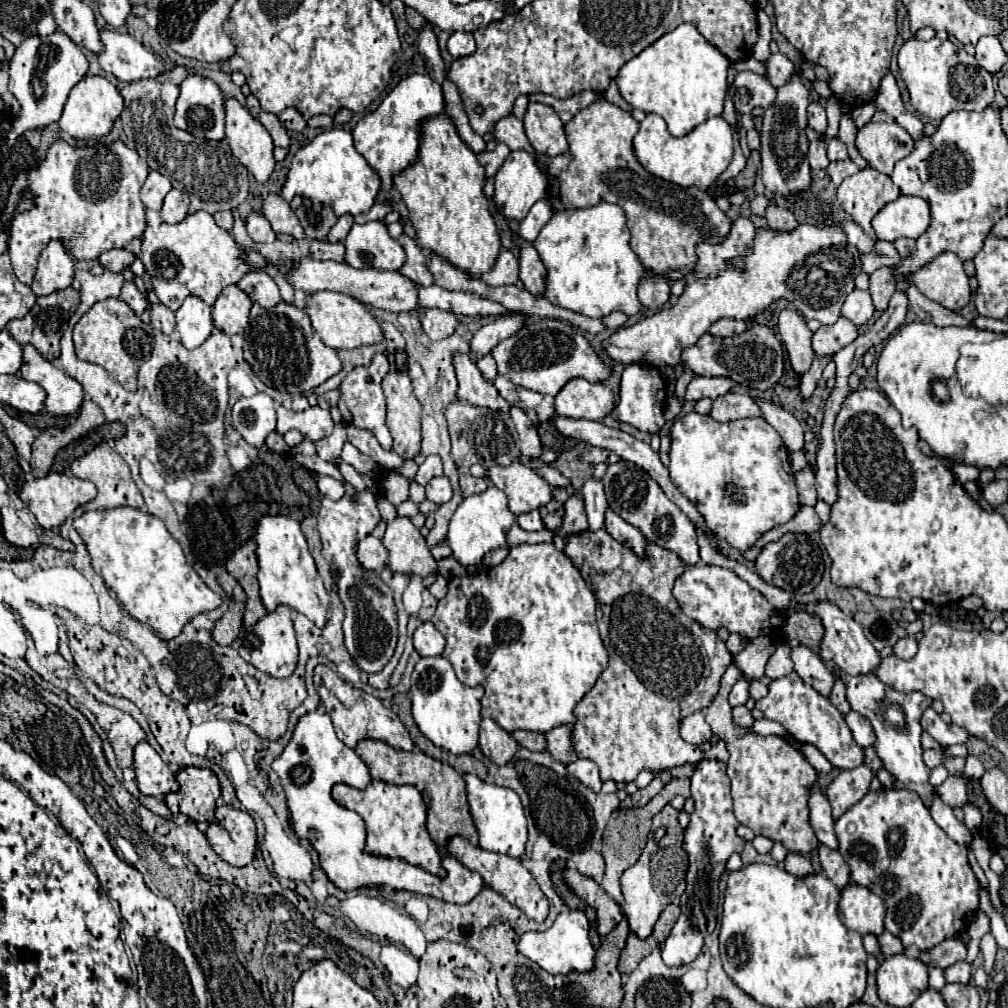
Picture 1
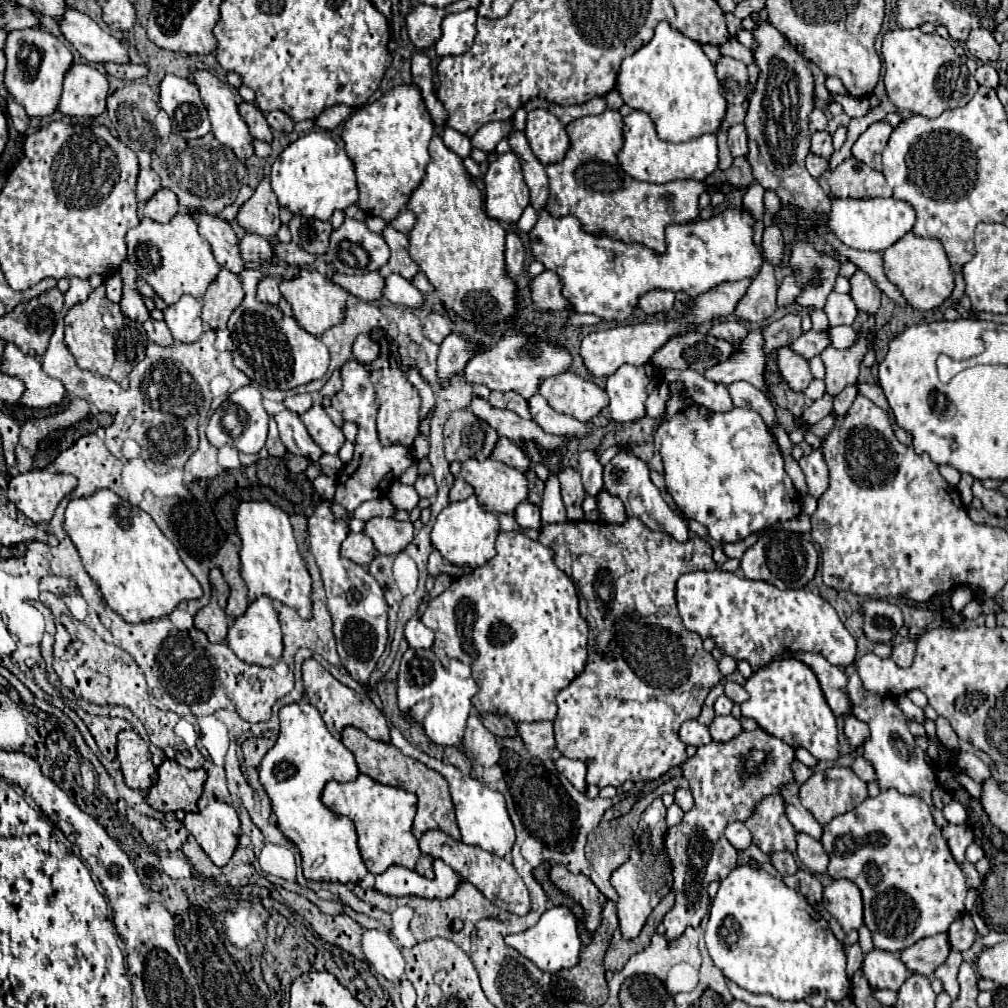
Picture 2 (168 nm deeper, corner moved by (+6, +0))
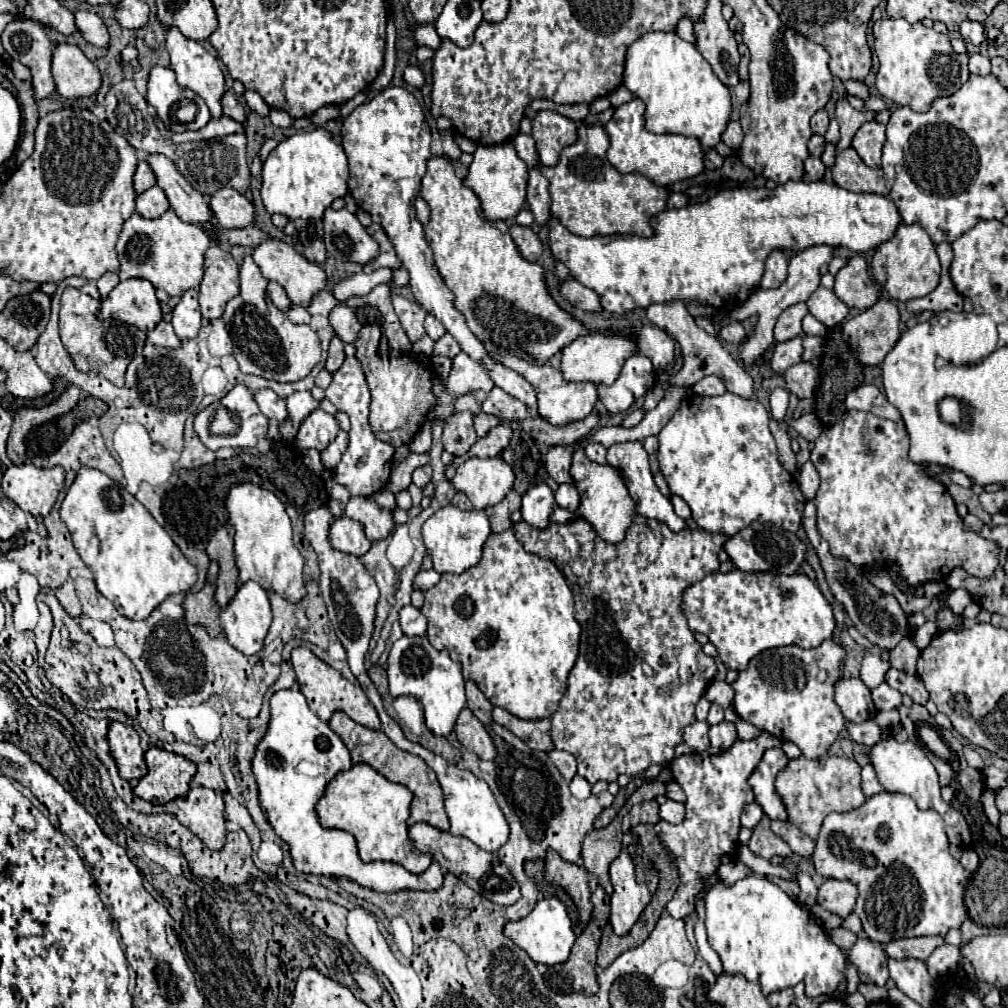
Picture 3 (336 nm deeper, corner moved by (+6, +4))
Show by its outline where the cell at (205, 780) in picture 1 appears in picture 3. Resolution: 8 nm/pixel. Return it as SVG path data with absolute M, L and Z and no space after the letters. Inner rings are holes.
M150 747L144 755L148 775L142 777L134 793L154 805L164 805L176 797L186 797L190 781L196 773L196 765L176 753L160 747Z

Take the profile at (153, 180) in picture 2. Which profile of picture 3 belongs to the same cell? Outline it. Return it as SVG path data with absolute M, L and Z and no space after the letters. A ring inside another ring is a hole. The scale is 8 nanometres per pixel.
M146 161L138 163L136 175L134 175L134 189L136 189L136 193L140 195L140 193L148 191L148 189L154 187L154 185L156 185L156 175L154 175L152 167L150 167Z

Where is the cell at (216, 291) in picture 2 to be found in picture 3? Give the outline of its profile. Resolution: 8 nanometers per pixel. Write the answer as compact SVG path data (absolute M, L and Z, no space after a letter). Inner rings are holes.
M216 243L210 245L204 257L206 273L200 283L200 311L204 319L214 321L222 317L226 303L240 293L238 263Z

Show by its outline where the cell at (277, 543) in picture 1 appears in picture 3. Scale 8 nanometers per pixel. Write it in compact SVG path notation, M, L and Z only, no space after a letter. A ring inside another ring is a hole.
M242 483L230 489L226 497L226 509L230 513L230 525L234 527L234 555L240 571L240 585L246 581L260 583L266 591L278 593L290 603L298 603L306 595L304 559L294 547L290 517L284 503L272 491L266 491L252 483Z

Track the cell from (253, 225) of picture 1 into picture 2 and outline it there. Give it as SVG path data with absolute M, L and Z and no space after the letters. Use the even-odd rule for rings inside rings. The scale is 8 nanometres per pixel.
M246 233L240 241L240 255L246 263L244 271L240 273L244 285L244 301L228 319L228 331L232 333L232 341L236 343L240 353L234 353L234 365L252 381L260 383L268 389L294 389L298 385L310 383L314 379L322 379L328 371L330 355L326 345L304 331L294 317L286 317L278 307L260 303L256 299L256 285L258 279L266 277L264 271L258 267L266 267L272 257L270 243L254 233ZM262 261L262 263L260 263Z

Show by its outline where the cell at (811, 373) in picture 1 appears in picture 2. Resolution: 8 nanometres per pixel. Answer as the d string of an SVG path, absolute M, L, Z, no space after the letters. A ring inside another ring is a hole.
M872 329L862 331L860 339L854 341L848 349L826 347L820 354L826 369L824 378L826 392L832 396L838 395L846 385L854 385L860 373L860 363L864 355L874 349L876 333Z

